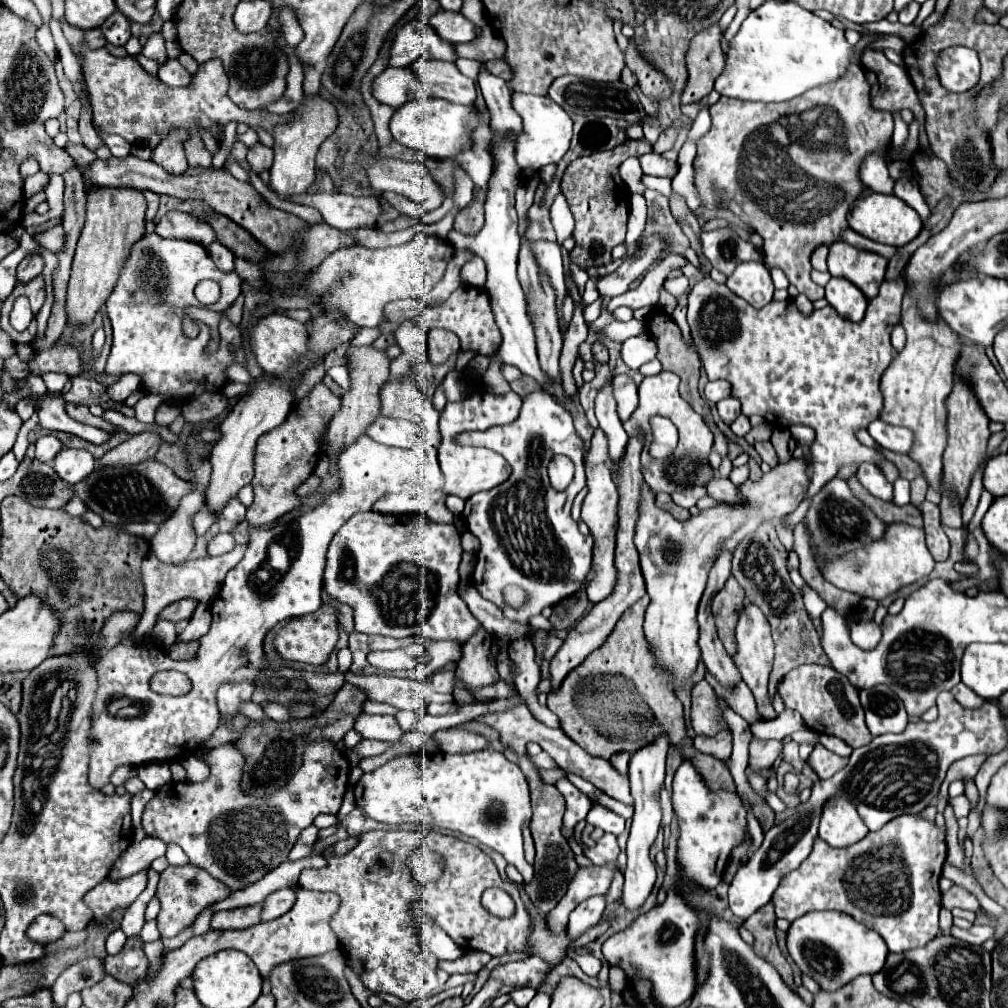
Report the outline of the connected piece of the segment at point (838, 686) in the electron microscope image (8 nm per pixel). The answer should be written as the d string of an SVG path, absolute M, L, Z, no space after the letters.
M801 665L793 671L789 671L781 685L779 685L779 695L785 703L785 707L799 711L809 729L817 733L827 733L843 739L849 747L857 749L867 743L871 743L873 735L869 733L865 725L865 715L863 707L859 703L859 691L839 675L833 667L823 667L823 665Z

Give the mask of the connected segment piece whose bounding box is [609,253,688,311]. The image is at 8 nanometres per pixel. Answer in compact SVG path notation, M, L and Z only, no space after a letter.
M669 253L654 269L650 269L643 276L640 285L628 290L625 295L617 295L609 303L609 311L625 305L629 309L639 309L645 305L655 305L659 299L660 289L668 278L671 270L681 269L687 264L686 258L677 253Z

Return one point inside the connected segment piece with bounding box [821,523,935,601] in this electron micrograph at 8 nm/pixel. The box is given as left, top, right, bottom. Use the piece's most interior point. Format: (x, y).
(900, 557)

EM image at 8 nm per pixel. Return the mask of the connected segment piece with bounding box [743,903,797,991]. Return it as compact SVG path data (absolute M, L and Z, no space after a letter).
M767 903L759 913L751 915L745 923L743 923L755 937L755 953L759 957L763 957L767 963L771 963L777 973L781 975L781 979L793 989L797 991L795 983L793 983L793 971L791 965L785 961L785 957L779 951L777 945L777 937L775 937L775 913L773 913L773 905Z

